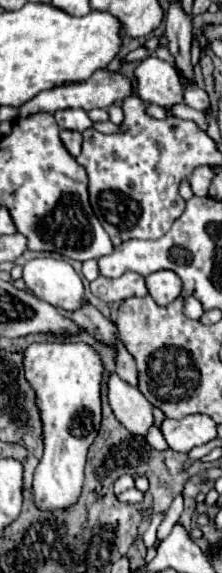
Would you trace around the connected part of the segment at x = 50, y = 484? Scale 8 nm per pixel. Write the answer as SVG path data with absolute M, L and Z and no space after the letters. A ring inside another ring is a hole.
M37 342L25 352L25 376L37 392L45 454L33 474L33 502L43 512L69 510L83 488L85 456L101 422L101 358L83 342Z

